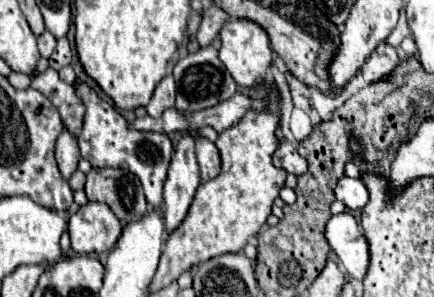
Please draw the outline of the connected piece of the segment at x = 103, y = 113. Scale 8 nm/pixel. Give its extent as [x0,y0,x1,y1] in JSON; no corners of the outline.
[78,83,172,207]

